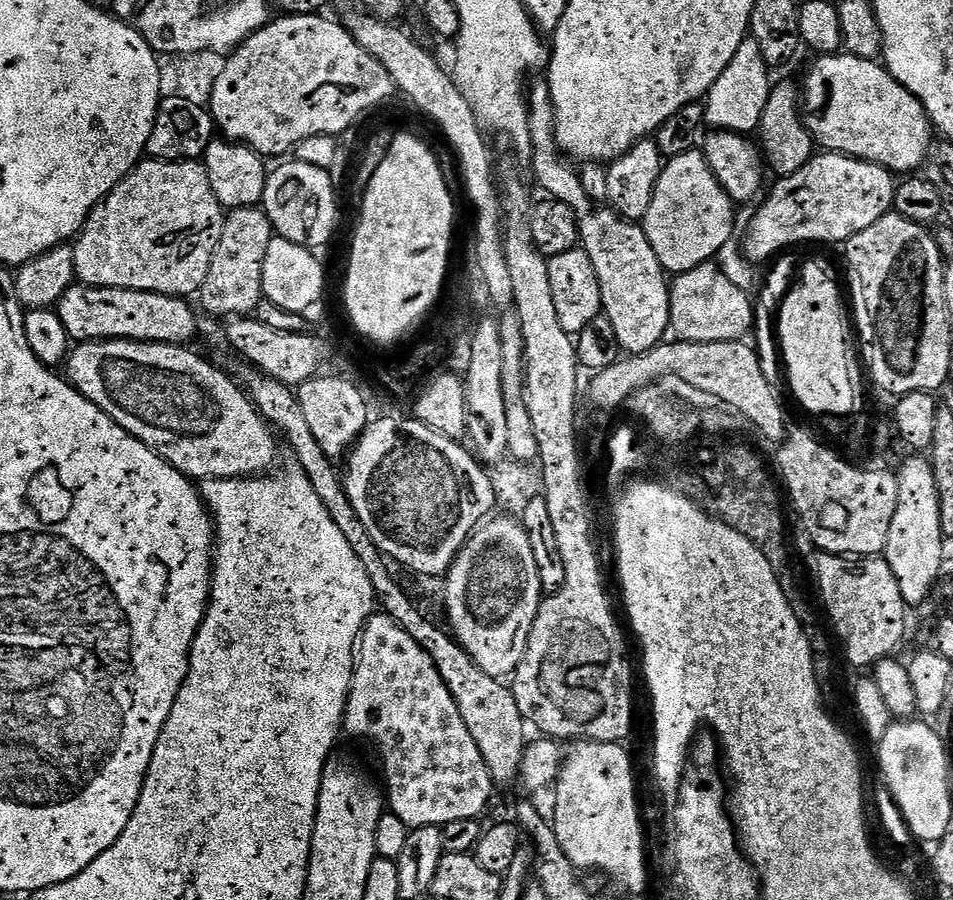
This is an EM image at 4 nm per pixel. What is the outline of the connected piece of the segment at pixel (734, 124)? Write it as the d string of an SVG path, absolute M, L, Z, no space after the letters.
M751 38L744 40L742 46L738 46L738 54L734 54L734 58L730 58L730 66L726 66L726 70L722 70L718 82L714 82L714 86L708 91L704 104L705 121L709 125L712 124L711 127L716 130L745 134L755 133L760 126L762 110L766 110L768 96L772 93L774 80L768 75L770 75L770 69L766 58L762 58L762 50L758 50L758 42Z

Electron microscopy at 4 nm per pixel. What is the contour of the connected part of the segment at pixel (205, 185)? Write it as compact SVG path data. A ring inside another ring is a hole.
M145 159L137 164L133 172L124 179L108 197L88 215L83 230L74 241L72 253L79 283L93 288L132 288L135 292L157 292L163 296L179 296L192 298L199 293L202 282L206 282L206 274L210 270L210 262L214 258L214 250L222 238L222 226L226 209L214 198L214 190L210 190L210 178L206 174L203 163L194 160L153 160Z

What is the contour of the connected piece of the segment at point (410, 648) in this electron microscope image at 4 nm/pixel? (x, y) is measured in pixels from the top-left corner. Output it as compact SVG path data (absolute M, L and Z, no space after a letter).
M373 614L360 634L342 728L347 735L349 732L352 736L361 736L376 747L384 767L387 807L406 822L409 830L440 828L450 822L483 817L492 800L494 785L474 738L470 738L470 730L466 730L466 722L462 722L462 714L458 714L458 702L446 690L434 658L402 626L383 614Z

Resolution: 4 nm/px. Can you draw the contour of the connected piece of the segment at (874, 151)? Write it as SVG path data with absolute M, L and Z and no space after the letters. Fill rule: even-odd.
M824 54L812 64L808 77L802 83L802 115L813 141L821 149L841 156L853 156L856 160L869 160L881 164L893 174L912 174L925 163L933 147L934 129L924 111L922 102L906 90L884 67L874 60L863 60L847 54Z

